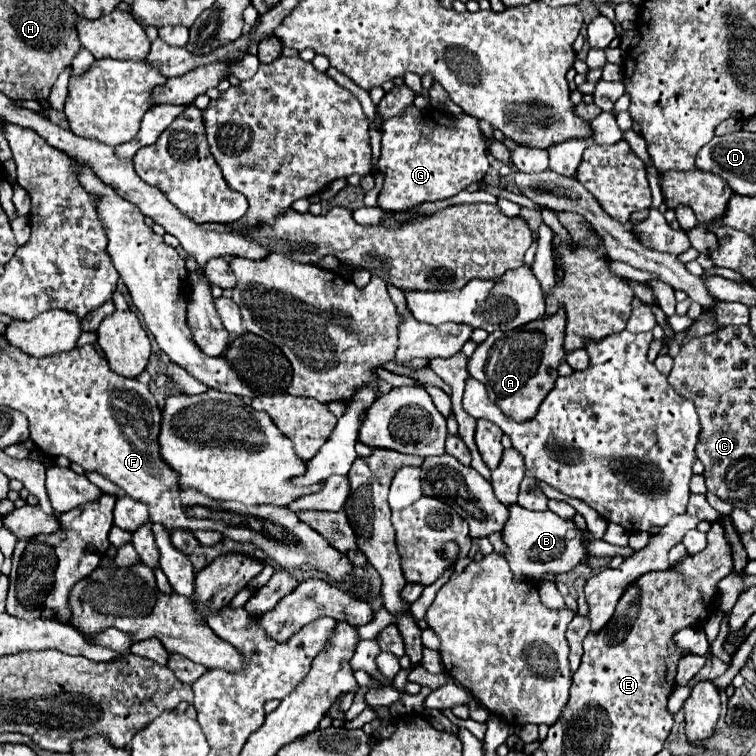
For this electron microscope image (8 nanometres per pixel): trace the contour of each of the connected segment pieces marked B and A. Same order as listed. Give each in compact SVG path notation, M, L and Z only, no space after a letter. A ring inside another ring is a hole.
M519 505L509 507L509 521L507 527L503 527L501 537L507 547L503 557L509 561L515 581L531 581L531 583L537 583L547 573L557 575L571 571L587 555L583 543L589 541L589 537L583 535L573 521L565 521L551 511L543 513L527 511Z
M561 307L555 315L545 315L519 329L495 331L471 355L469 373L487 387L489 399L509 419L519 423L531 419L559 377L557 367L565 359L565 319Z

